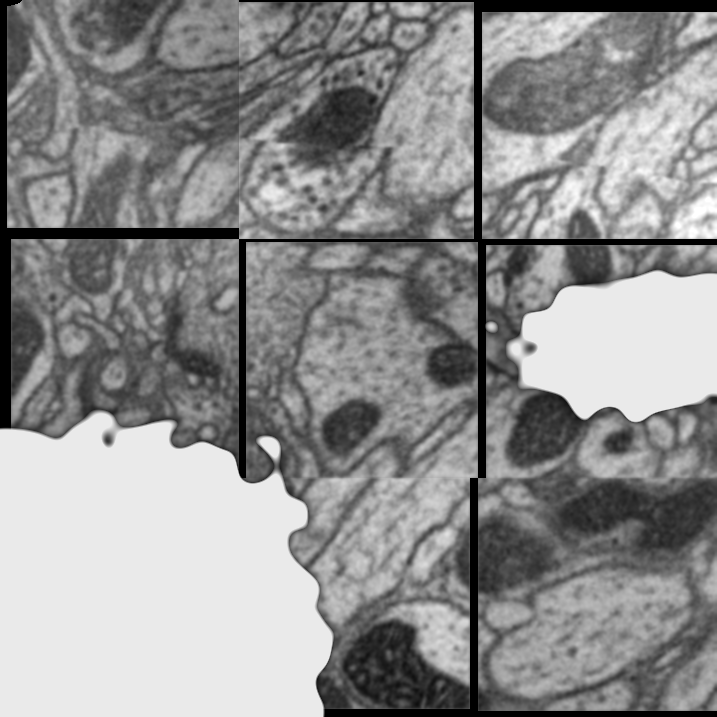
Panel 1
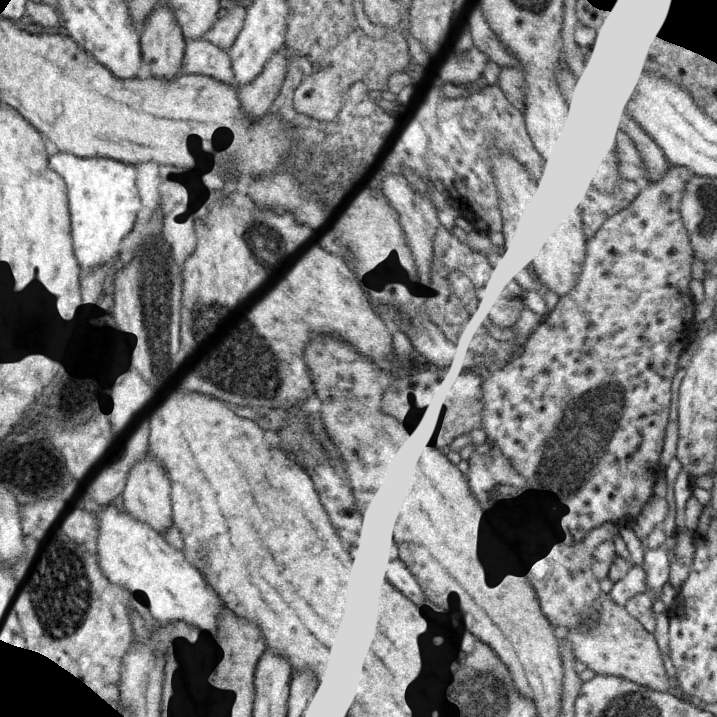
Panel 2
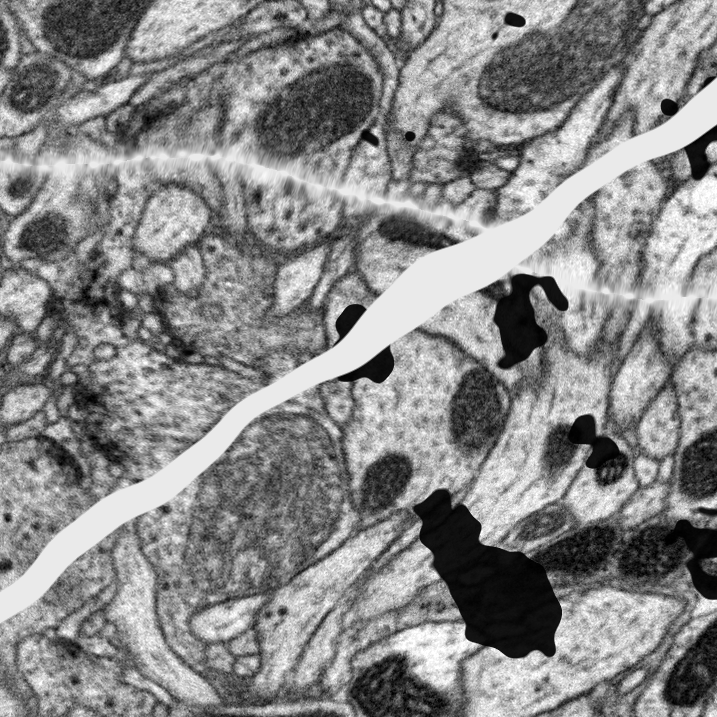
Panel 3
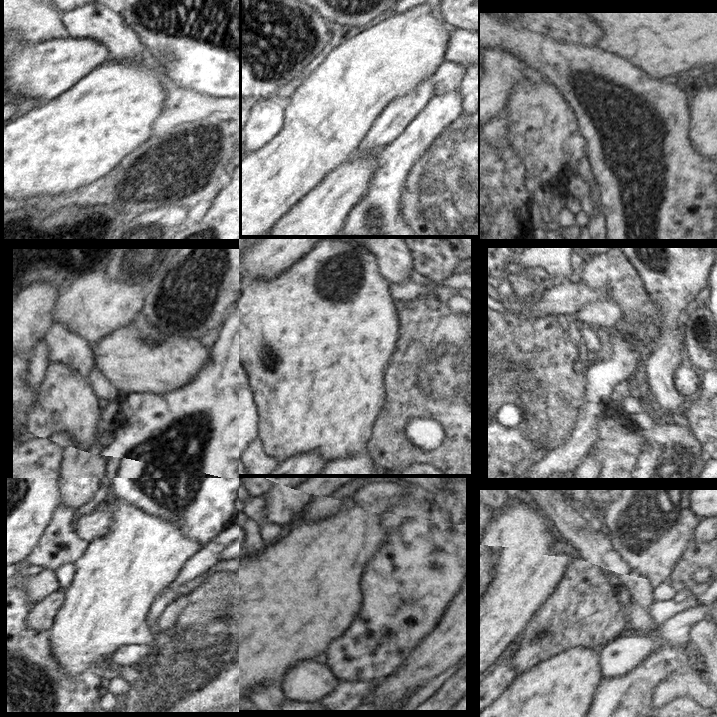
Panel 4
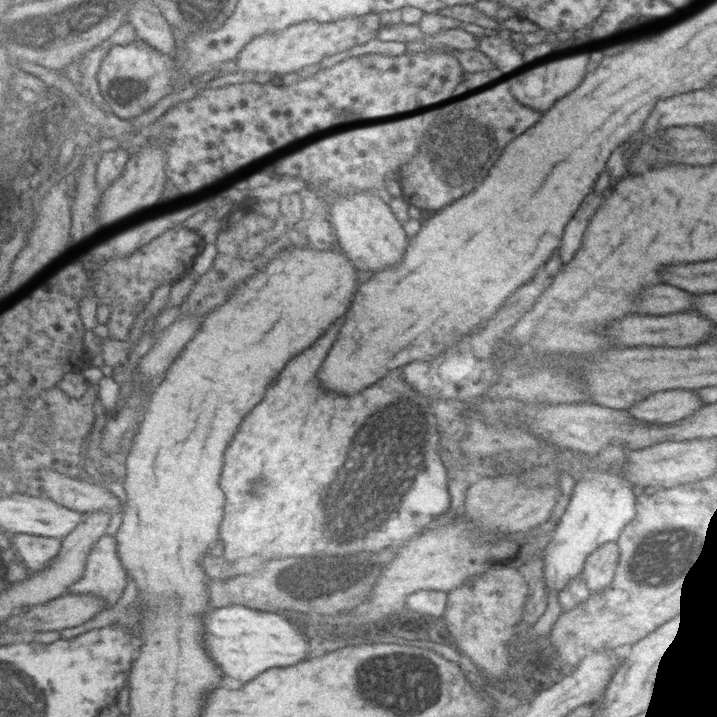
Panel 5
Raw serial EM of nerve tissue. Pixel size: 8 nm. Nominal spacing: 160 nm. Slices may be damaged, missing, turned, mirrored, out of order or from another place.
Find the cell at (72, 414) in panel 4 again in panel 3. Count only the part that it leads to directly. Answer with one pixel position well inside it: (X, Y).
(656, 432)

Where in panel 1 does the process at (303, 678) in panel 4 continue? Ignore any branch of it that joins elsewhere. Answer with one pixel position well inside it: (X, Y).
(406, 35)

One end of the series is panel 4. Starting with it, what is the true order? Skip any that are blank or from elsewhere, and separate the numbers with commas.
4, 1, 3, 2, 5

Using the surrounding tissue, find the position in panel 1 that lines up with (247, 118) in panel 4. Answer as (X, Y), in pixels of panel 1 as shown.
(431, 583)

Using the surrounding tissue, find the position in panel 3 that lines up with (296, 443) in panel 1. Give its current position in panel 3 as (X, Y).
(343, 470)

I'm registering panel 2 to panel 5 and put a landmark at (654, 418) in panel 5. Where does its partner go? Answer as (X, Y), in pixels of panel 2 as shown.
(193, 614)

